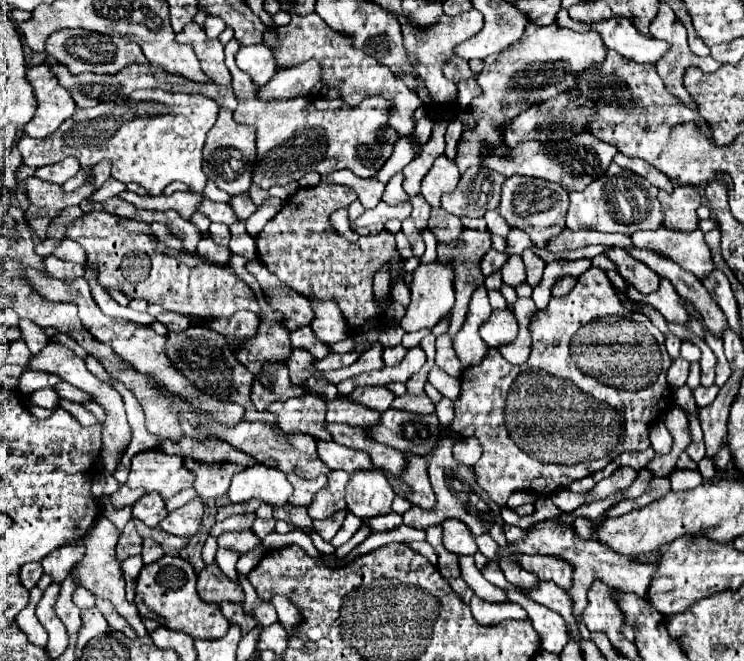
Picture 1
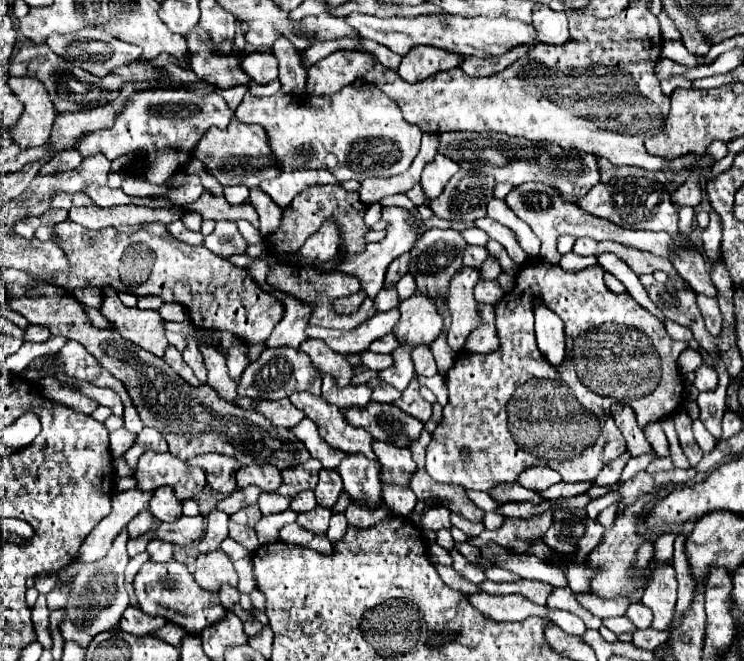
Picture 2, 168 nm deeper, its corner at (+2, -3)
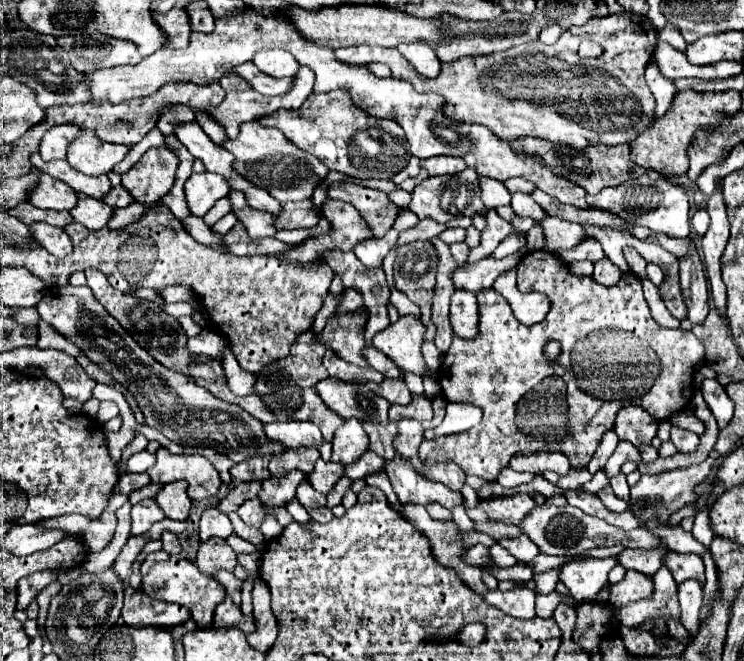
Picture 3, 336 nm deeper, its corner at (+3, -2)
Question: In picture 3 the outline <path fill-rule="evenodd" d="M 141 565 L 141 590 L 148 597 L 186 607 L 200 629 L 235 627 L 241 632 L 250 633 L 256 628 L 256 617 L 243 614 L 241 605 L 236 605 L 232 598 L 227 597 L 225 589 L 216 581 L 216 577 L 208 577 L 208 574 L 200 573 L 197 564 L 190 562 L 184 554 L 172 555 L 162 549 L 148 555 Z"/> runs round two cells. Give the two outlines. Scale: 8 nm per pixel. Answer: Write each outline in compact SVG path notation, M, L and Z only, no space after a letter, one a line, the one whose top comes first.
M164 549L148 555L141 565L141 590L148 597L186 607L200 629L213 627L216 607L227 597L225 589L216 581L216 577L208 577L208 574L200 573L197 564L190 562L184 554L172 555Z
M225 597L225 600L216 607L213 627L216 629L235 627L241 632L250 633L256 628L256 617L243 614L241 605L236 605L232 598Z

